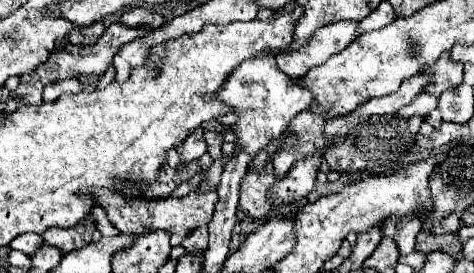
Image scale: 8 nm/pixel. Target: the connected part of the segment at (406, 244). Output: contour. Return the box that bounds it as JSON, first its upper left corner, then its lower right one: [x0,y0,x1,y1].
[383,219,419,255]

